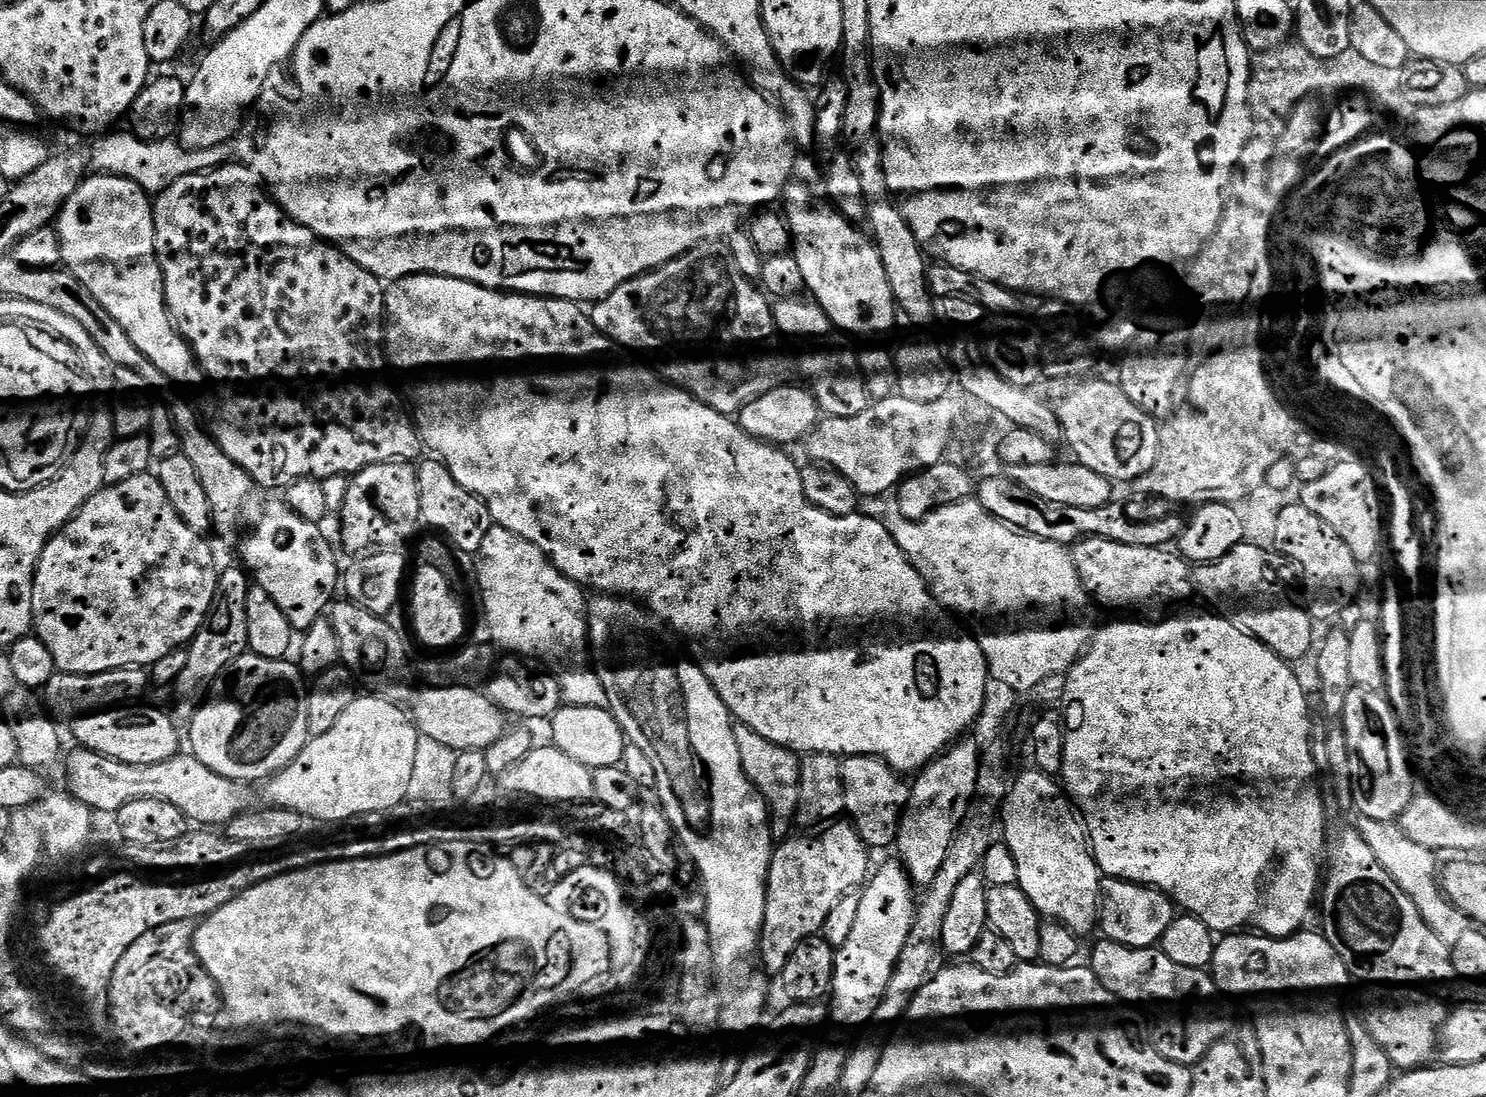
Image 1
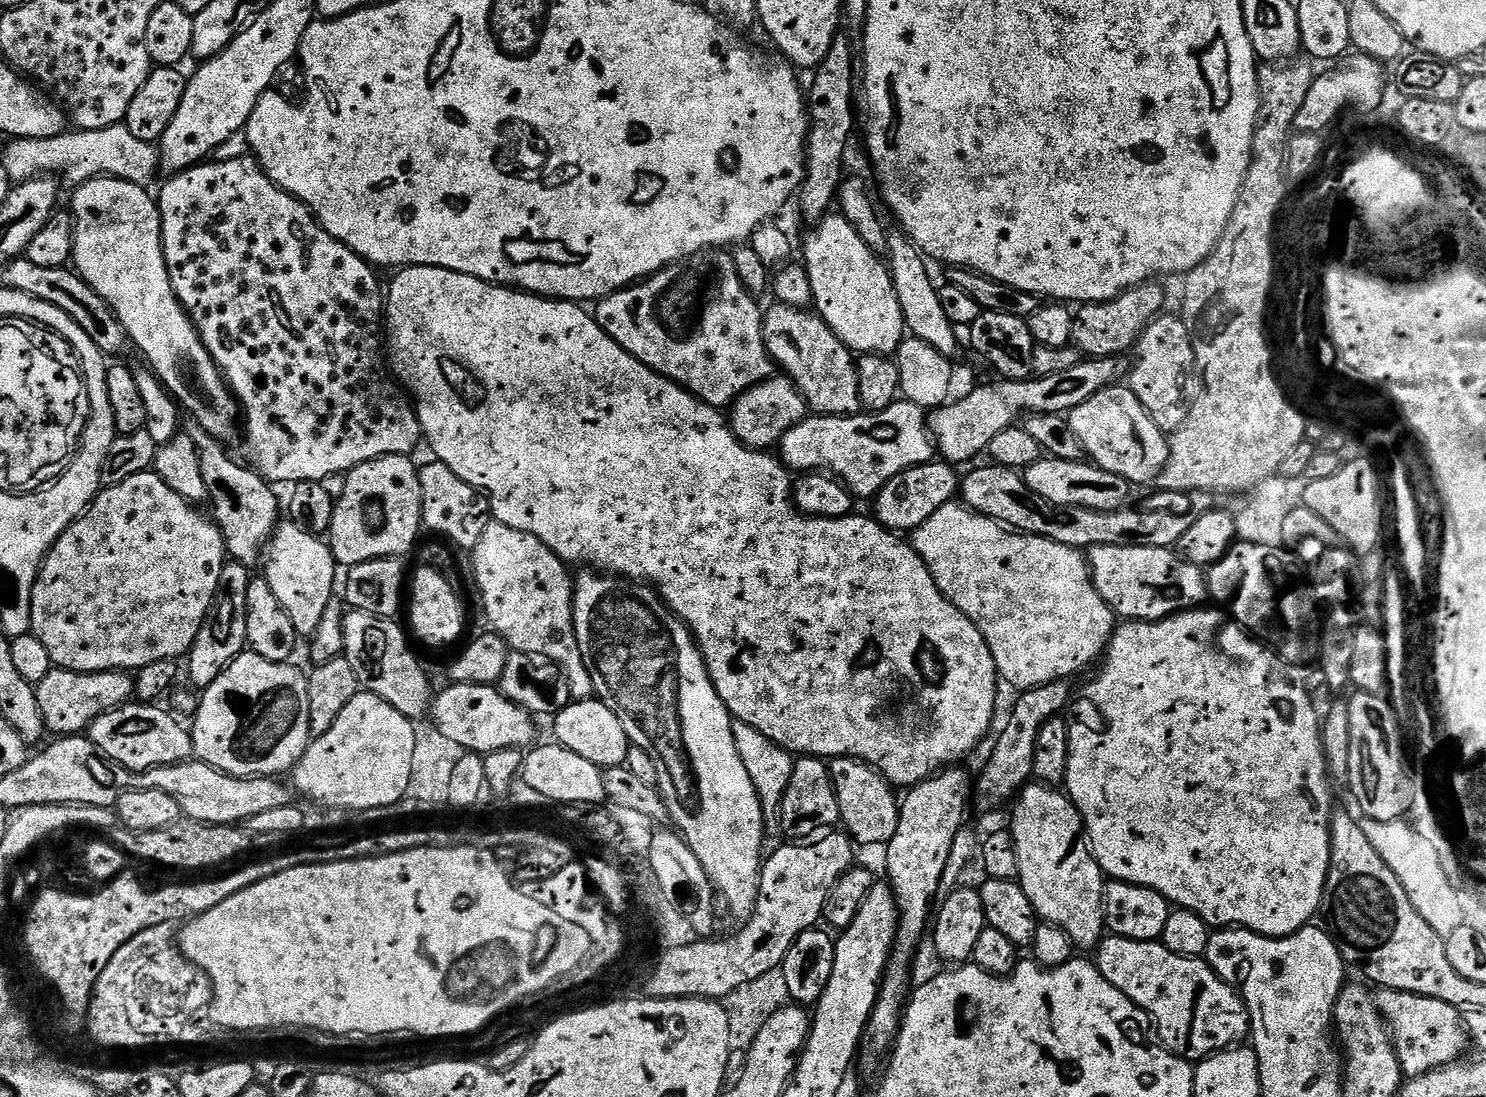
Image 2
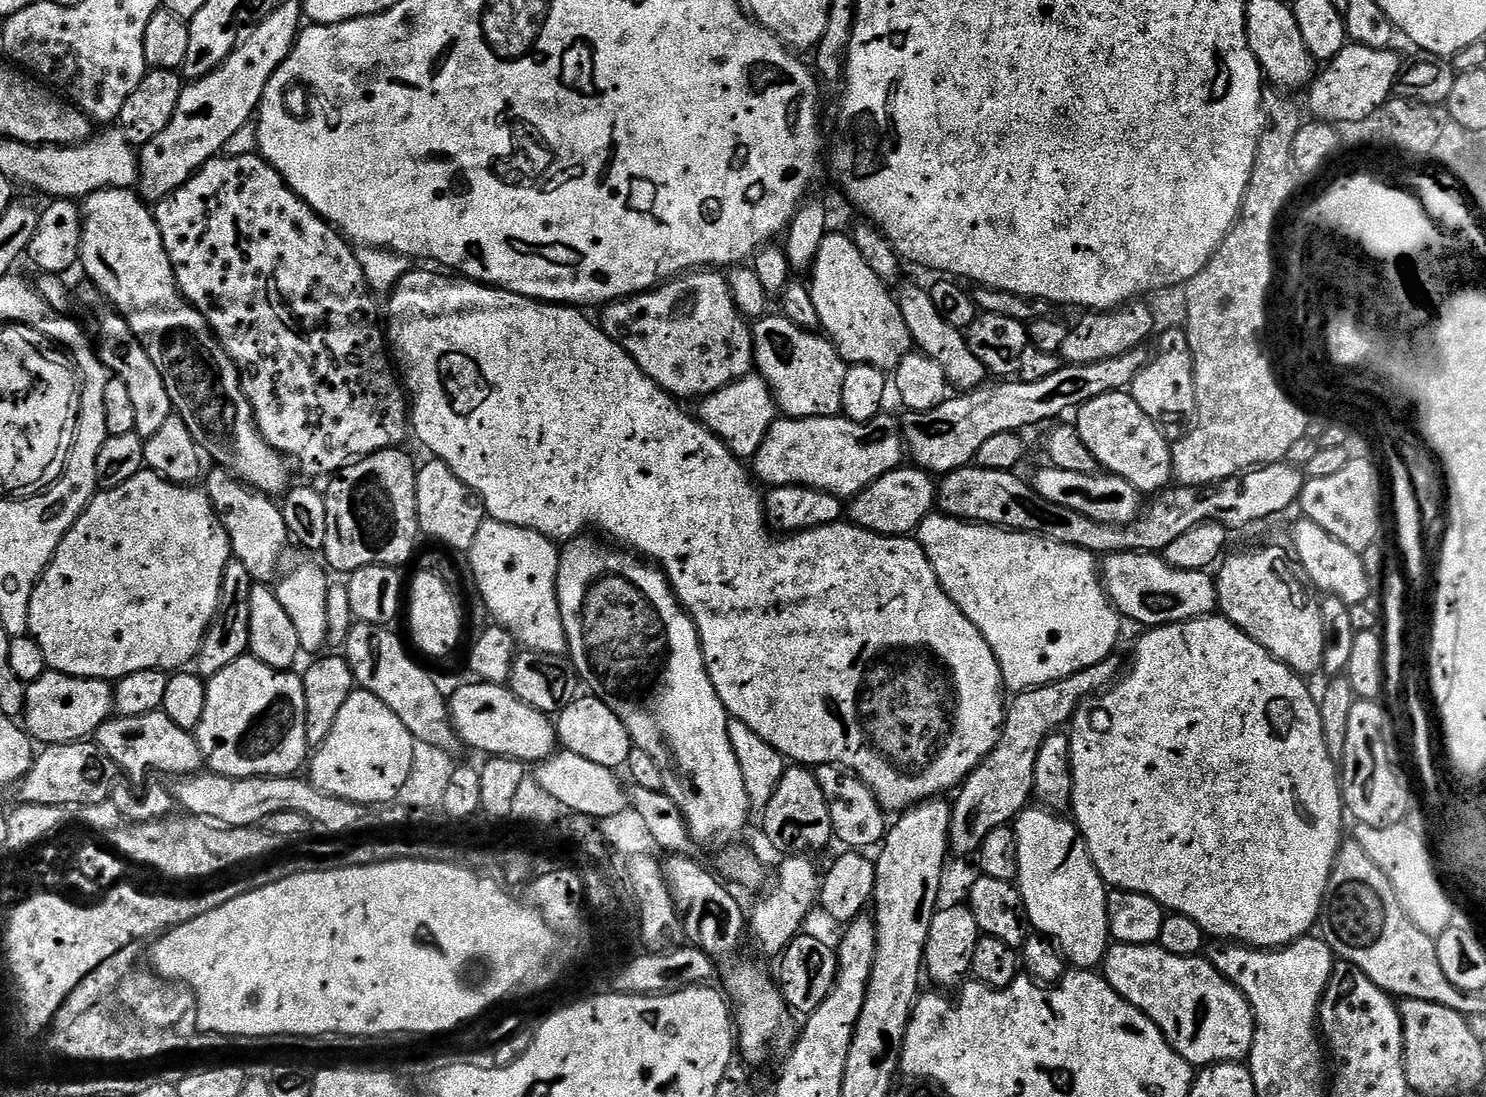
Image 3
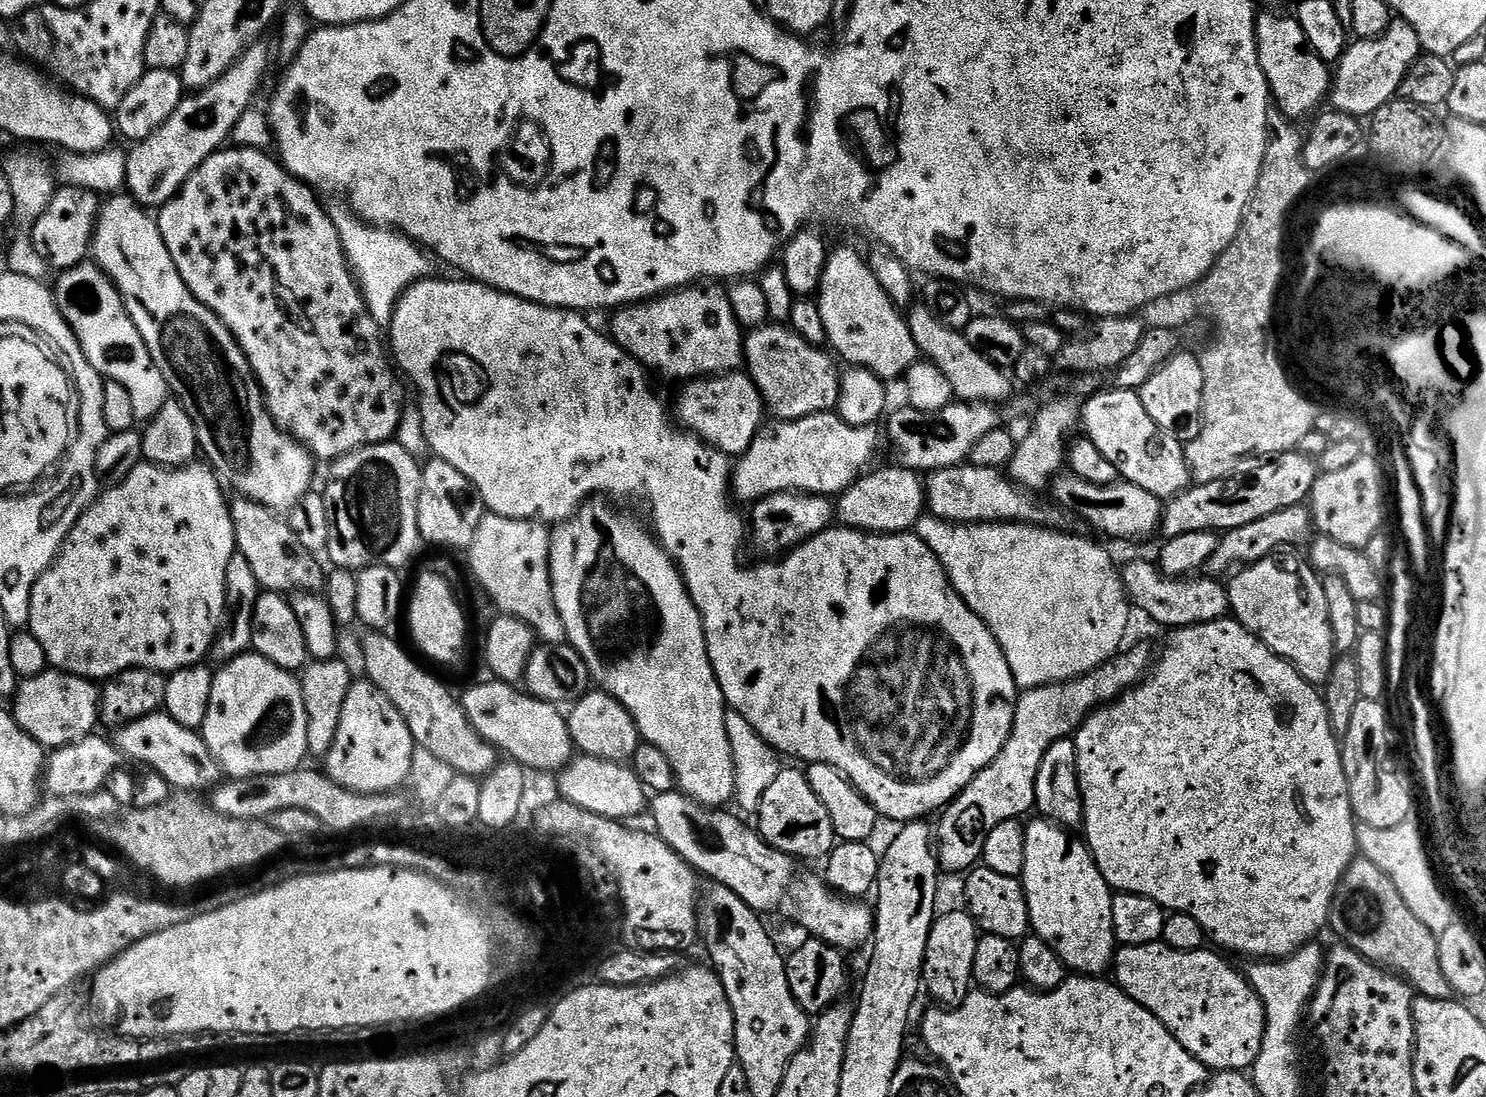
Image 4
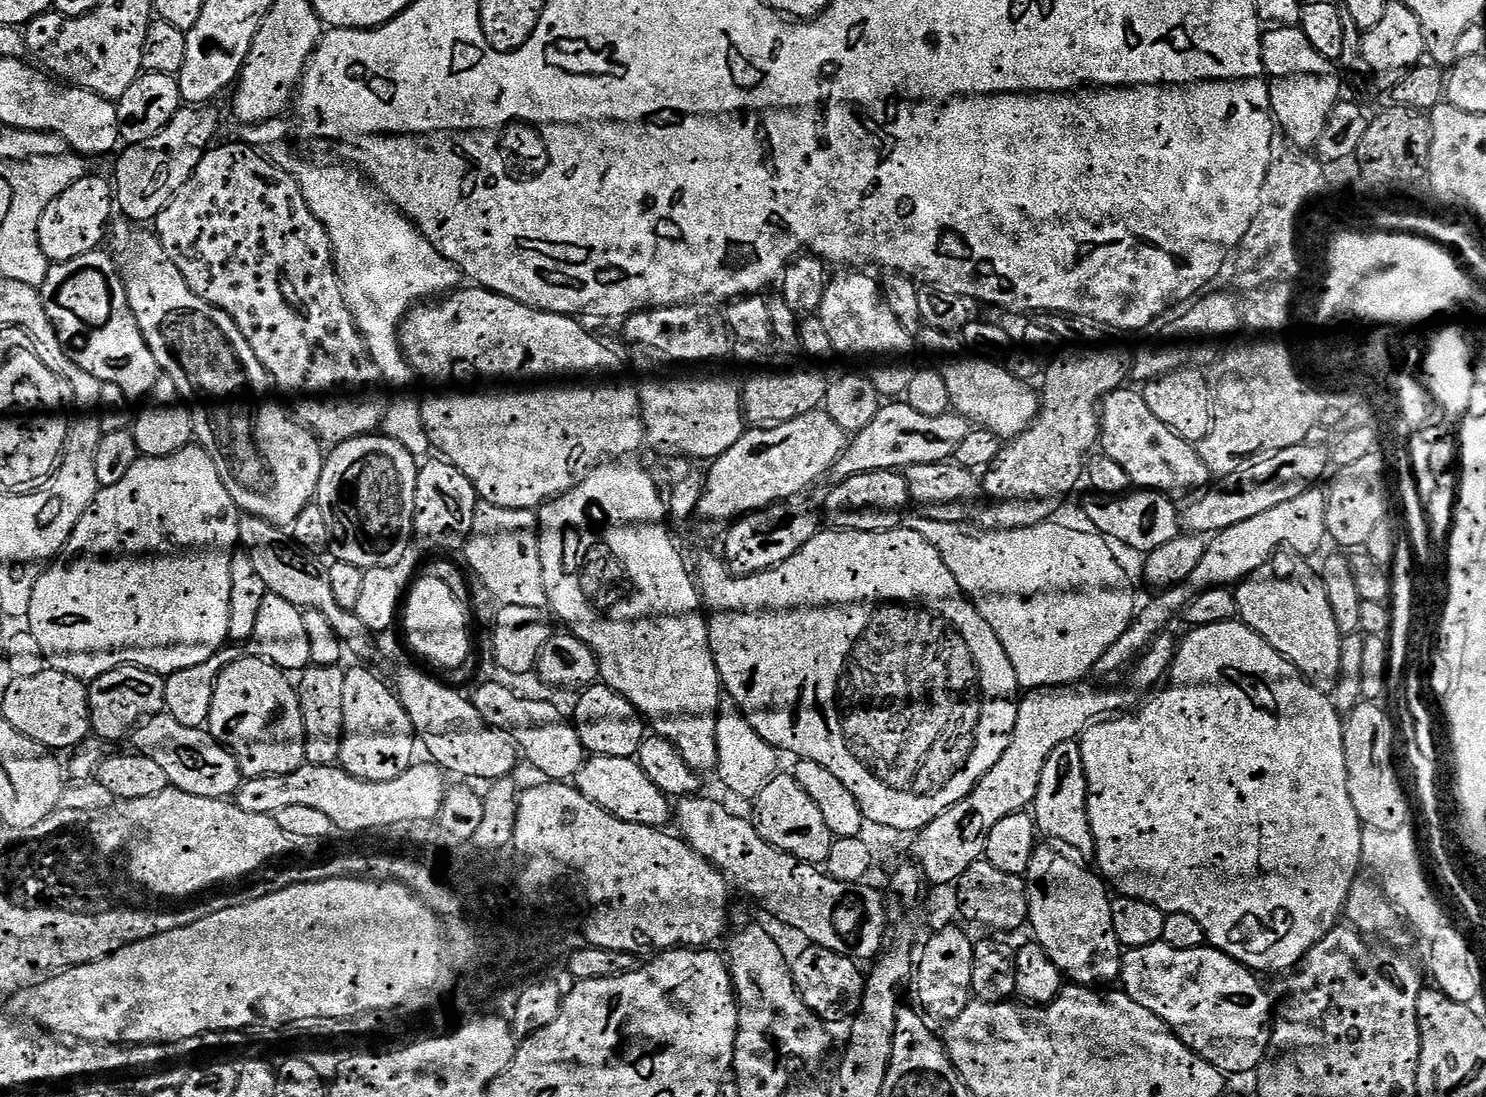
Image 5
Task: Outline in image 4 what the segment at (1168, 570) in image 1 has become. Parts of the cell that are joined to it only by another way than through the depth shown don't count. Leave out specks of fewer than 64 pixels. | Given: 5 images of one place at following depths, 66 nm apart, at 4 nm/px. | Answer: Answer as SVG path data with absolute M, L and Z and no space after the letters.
M1132 560L1122 568L1122 579L1129 601L1135 607L1137 604L1154 623L1165 624L1168 630L1218 622L1232 611L1227 583L1208 574L1173 578L1164 575L1153 561L1151 564L1148 560Z

